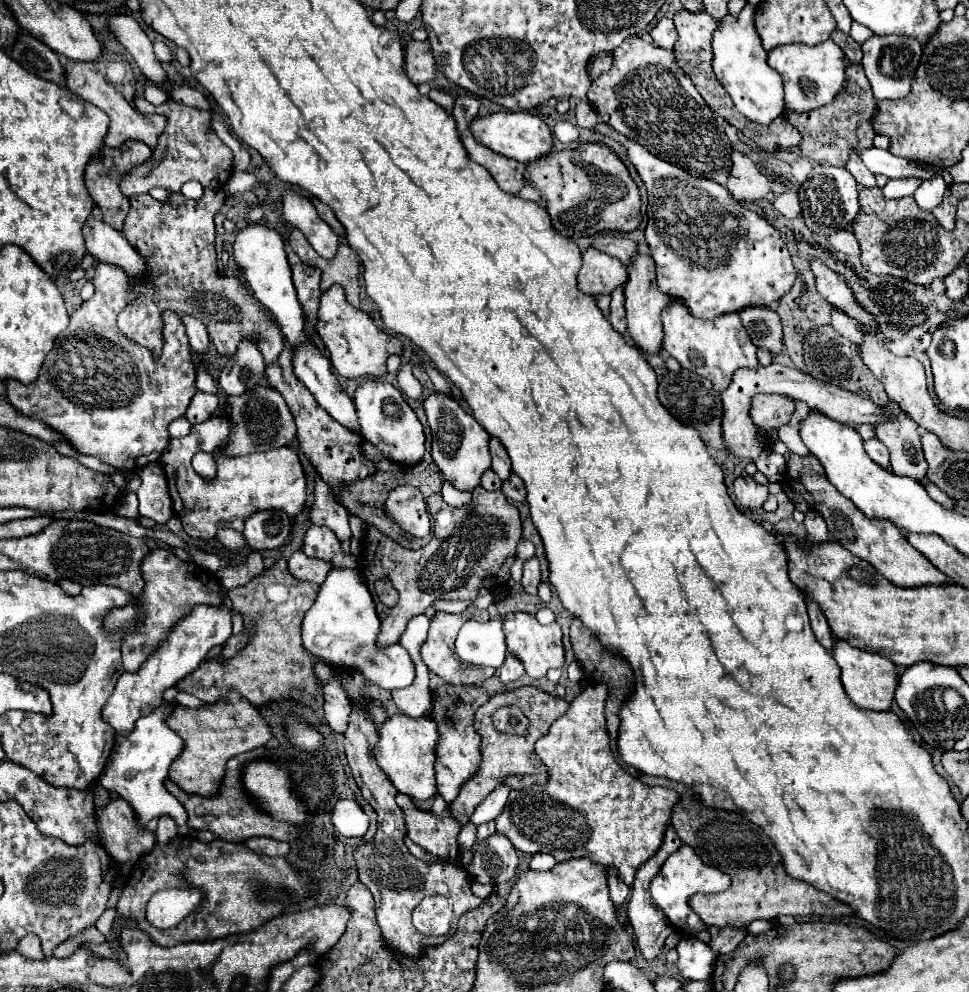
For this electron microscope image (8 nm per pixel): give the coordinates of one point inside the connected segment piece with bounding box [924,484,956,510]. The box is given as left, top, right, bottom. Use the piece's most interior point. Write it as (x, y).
(934, 491)

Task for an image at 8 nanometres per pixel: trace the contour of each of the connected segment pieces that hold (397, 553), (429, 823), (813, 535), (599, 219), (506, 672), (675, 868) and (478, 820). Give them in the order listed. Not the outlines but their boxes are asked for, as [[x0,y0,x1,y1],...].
[[362,486,522,646],[396,794,460,864],[804,510,828,546],[526,142,642,238],[498,654,524,682],[650,844,730,930],[470,784,510,826]]

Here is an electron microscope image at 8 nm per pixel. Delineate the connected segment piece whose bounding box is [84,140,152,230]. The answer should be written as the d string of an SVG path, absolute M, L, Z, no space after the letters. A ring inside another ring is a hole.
M134 140L132 142L132 148L102 148L102 156L98 154L94 160L88 162L86 170L84 170L84 182L86 182L86 188L88 188L88 194L90 198L94 200L94 204L100 208L100 214L102 214L102 220L106 224L110 224L112 228L116 230L122 230L122 222L130 210L130 200L120 192L118 188L118 182L120 182L120 176L124 172L128 172L130 168L134 168L136 164L144 162L148 156L150 156L150 146L146 146L144 142L140 140Z

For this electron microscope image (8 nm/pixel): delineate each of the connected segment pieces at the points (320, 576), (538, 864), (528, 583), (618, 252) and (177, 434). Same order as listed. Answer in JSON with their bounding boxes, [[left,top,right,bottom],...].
[[287,550,334,584],[530,853,555,871],[522,558,540,596],[592,234,636,264],[168,416,192,438]]

